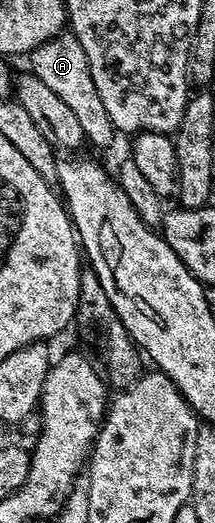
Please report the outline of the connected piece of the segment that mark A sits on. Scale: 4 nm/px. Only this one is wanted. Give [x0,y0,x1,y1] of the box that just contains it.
[30,32,118,146]

